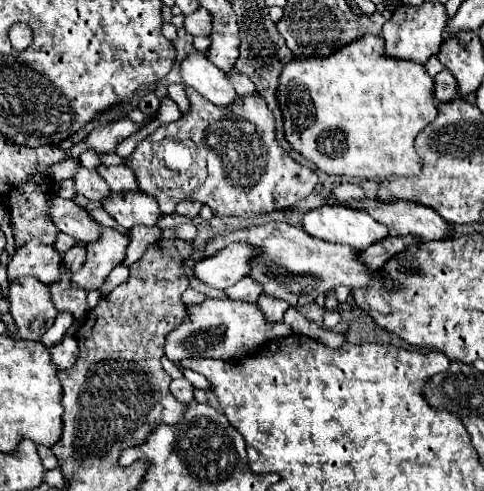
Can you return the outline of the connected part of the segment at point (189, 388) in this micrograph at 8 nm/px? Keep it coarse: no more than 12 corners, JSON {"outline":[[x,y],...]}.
{"outline":[[185,377],[173,379],[171,395],[181,403],[193,401],[193,385]]}

